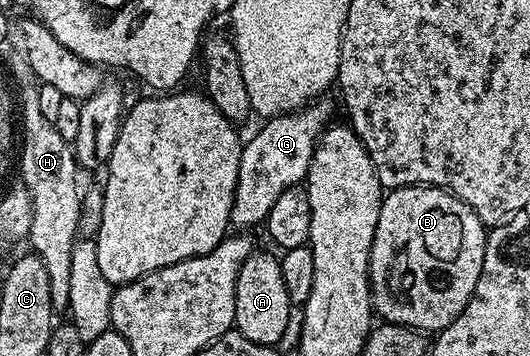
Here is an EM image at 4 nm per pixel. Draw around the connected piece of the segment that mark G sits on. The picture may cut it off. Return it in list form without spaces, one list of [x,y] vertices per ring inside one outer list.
[[[313,101],[299,111],[292,111],[288,115],[276,115],[273,119],[267,120],[256,131],[252,140],[245,142],[240,148],[240,164],[238,165],[238,181],[234,193],[234,205],[230,209],[230,224],[237,232],[244,233],[248,227],[256,227],[267,220],[270,209],[274,209],[274,201],[278,196],[286,193],[286,189],[303,184],[308,178],[310,161],[314,157],[316,142],[325,127],[333,122],[332,107],[325,101]]]

